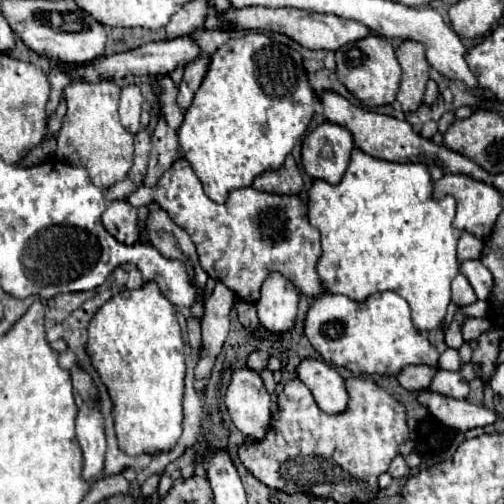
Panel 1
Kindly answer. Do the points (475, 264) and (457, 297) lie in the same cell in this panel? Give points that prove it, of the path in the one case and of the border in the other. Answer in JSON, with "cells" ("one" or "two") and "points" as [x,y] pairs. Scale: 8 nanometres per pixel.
{"cells":"two","points":[[459,272],[462,272],[468,278],[468,281],[470,281],[470,285],[472,285],[472,289],[474,290],[477,299]]}

